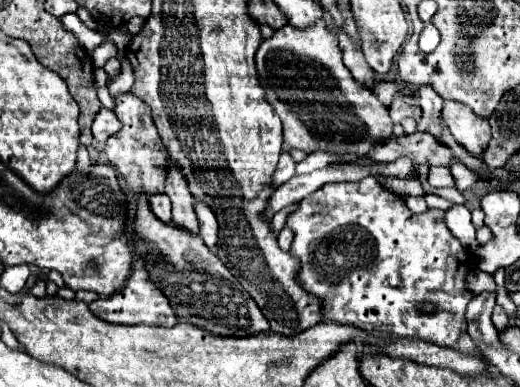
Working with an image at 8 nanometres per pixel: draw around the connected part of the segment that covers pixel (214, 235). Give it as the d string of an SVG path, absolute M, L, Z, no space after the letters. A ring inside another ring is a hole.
M194 202L196 216L200 220L200 238L210 250L216 250L216 240L218 240L218 222L216 214L210 210L208 204L204 202Z

